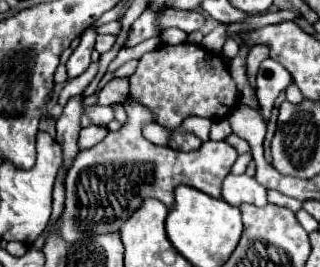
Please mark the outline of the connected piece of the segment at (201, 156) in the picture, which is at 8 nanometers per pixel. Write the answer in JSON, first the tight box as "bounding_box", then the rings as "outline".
{"bounding_box":[61,97,237,245],"outline":[[[127,97],[123,107],[129,113],[127,123],[117,133],[109,133],[91,149],[81,149],[73,161],[73,167],[67,171],[67,201],[61,215],[61,239],[65,239],[67,245],[87,239],[89,235],[117,233],[125,219],[129,219],[129,215],[141,207],[143,199],[159,199],[171,209],[173,191],[177,185],[189,185],[205,191],[211,197],[221,197],[223,179],[237,159],[237,151],[225,141],[207,141],[201,145],[201,149],[189,153],[153,145],[141,135],[143,123],[155,121],[153,111],[137,103],[133,97]]]}

